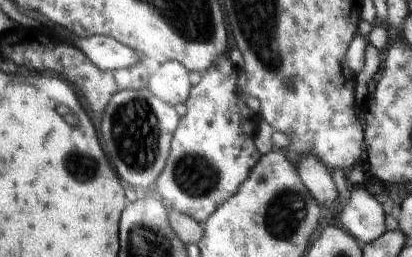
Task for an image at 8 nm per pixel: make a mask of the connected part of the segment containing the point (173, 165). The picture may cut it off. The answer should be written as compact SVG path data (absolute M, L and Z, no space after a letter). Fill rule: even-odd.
M225 53L218 58L207 70L204 70L200 81L192 85L189 98L184 102L187 107L185 115L180 117L178 127L173 133L169 158L163 172L156 178L155 186L159 196L177 212L188 214L199 224L202 224L221 206L231 198L236 190L245 182L254 166L259 162L260 152L254 140L257 134L261 116L252 111L246 103L247 96L242 89L243 78L247 74L238 69Z

